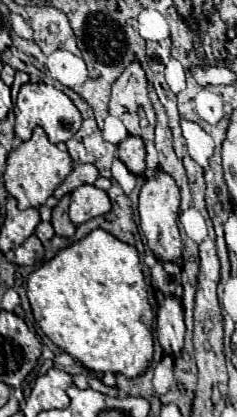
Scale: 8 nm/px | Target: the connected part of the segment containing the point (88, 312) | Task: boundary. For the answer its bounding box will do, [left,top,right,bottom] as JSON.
[27,229,153,379]

